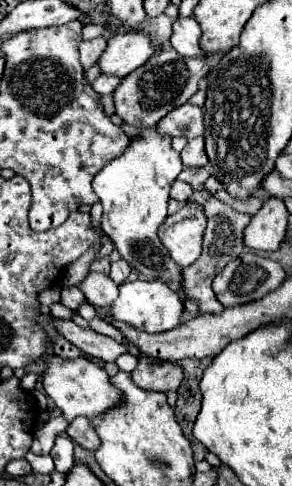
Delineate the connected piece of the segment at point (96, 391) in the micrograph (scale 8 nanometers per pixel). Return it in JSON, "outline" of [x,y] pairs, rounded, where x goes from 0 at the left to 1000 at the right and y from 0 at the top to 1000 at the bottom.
{"outline":[[[199,730],[164,735],[151,776],[144,776],[144,796],[151,796],[158,813],[192,829],[192,837],[212,842],[212,850],[219,850],[219,858],[233,858],[233,866],[247,866],[267,854],[295,854],[295,858],[349,854],[384,833],[418,825],[411,821],[418,809],[404,809],[390,800],[390,792],[370,784],[370,767],[349,755],[336,755],[329,747],[274,739],[274,735],[267,739],[212,739]]]}

